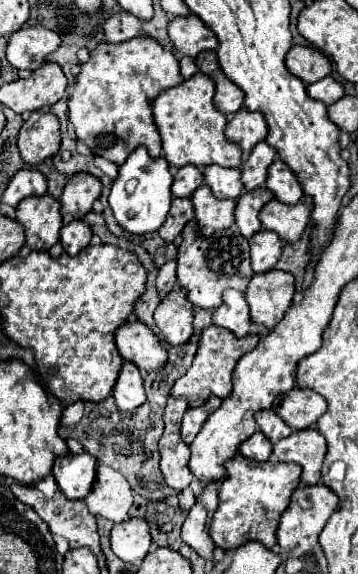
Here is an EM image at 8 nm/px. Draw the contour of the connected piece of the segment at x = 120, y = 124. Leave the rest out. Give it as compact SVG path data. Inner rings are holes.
M136 36L120 44L106 44L106 42L98 44L96 48L90 50L90 60L80 64L80 74L78 74L74 92L68 100L68 118L70 118L70 124L74 126L76 138L82 140L92 150L92 154L102 156L118 166L138 146L146 146L148 154L152 158L158 158L162 150L162 142L152 118L152 102L162 90L174 88L182 80L184 78L178 68L178 58L172 52L164 50L164 46L150 36Z

